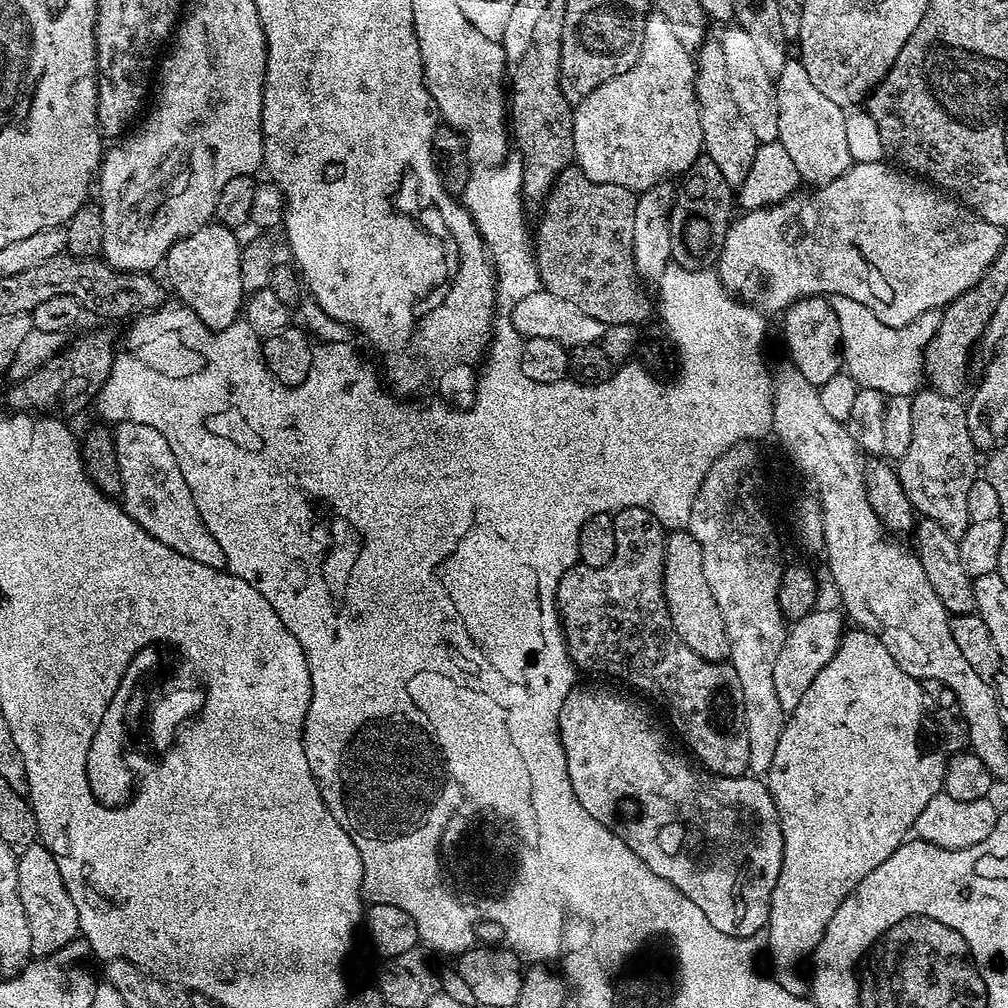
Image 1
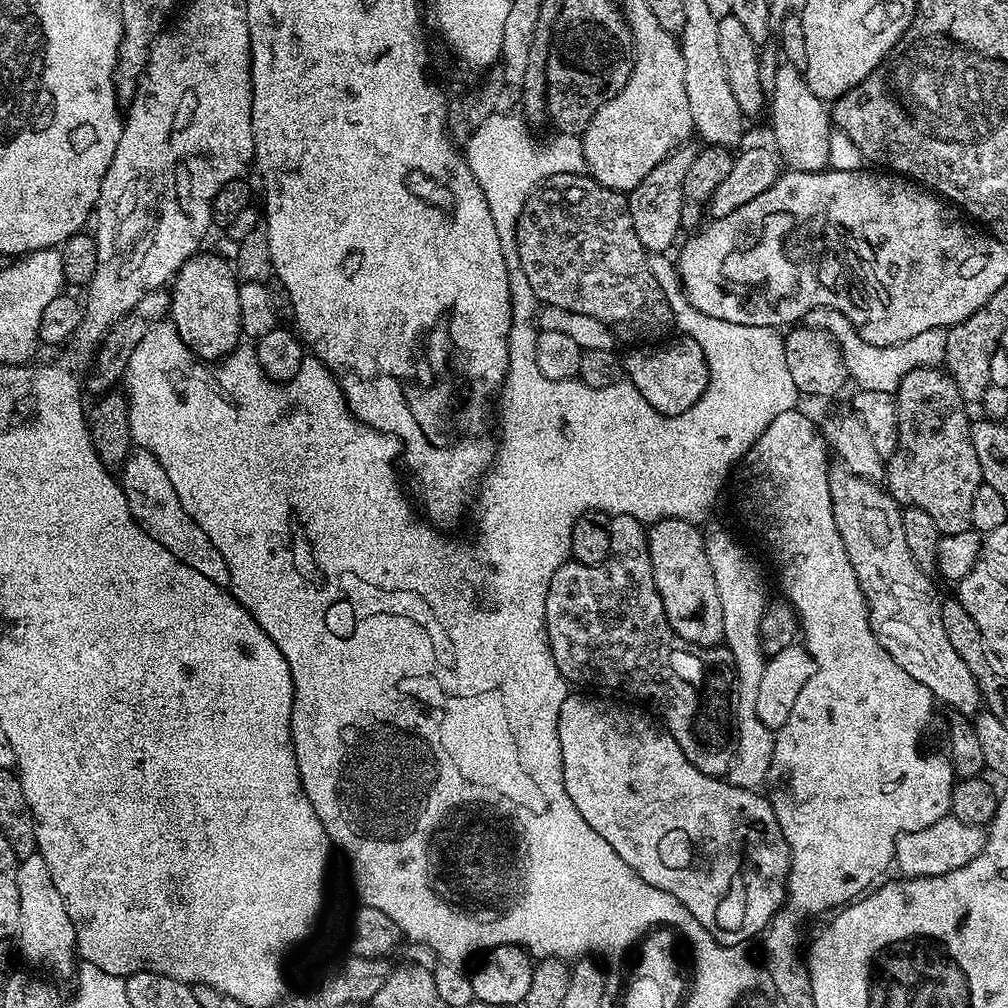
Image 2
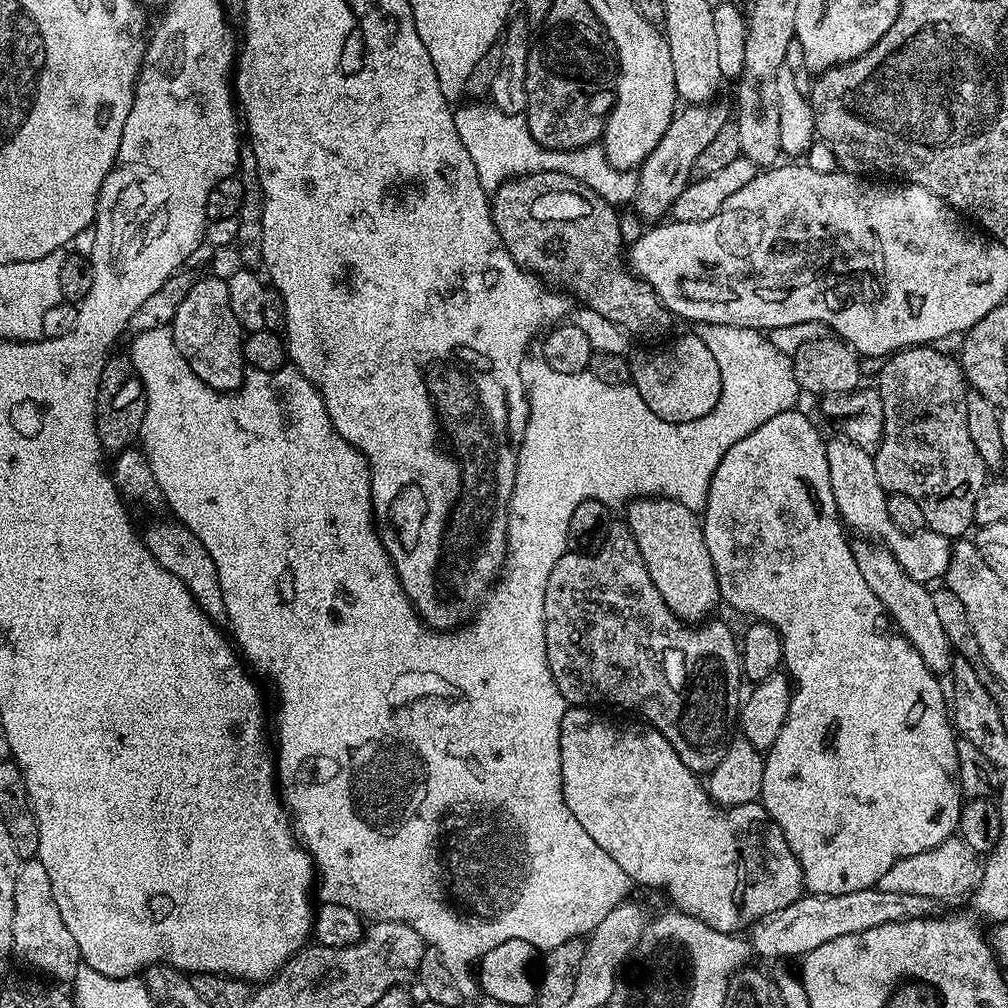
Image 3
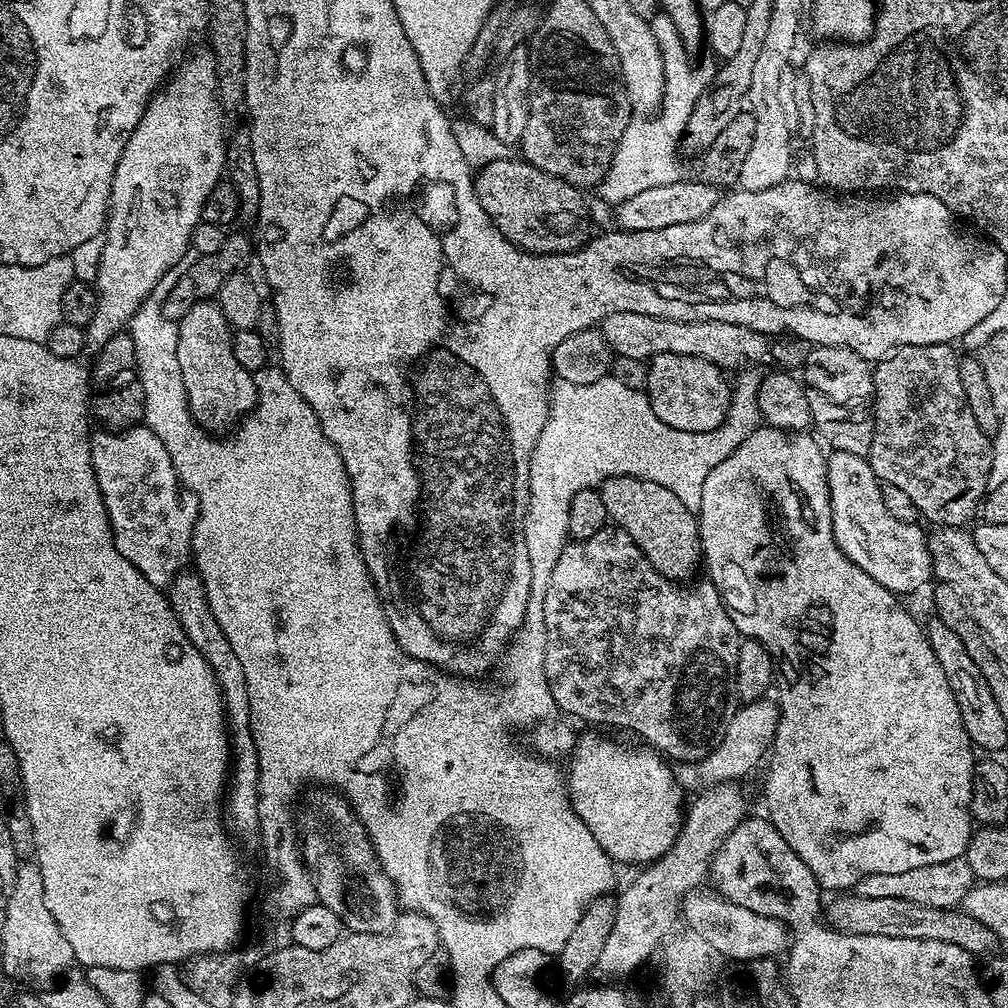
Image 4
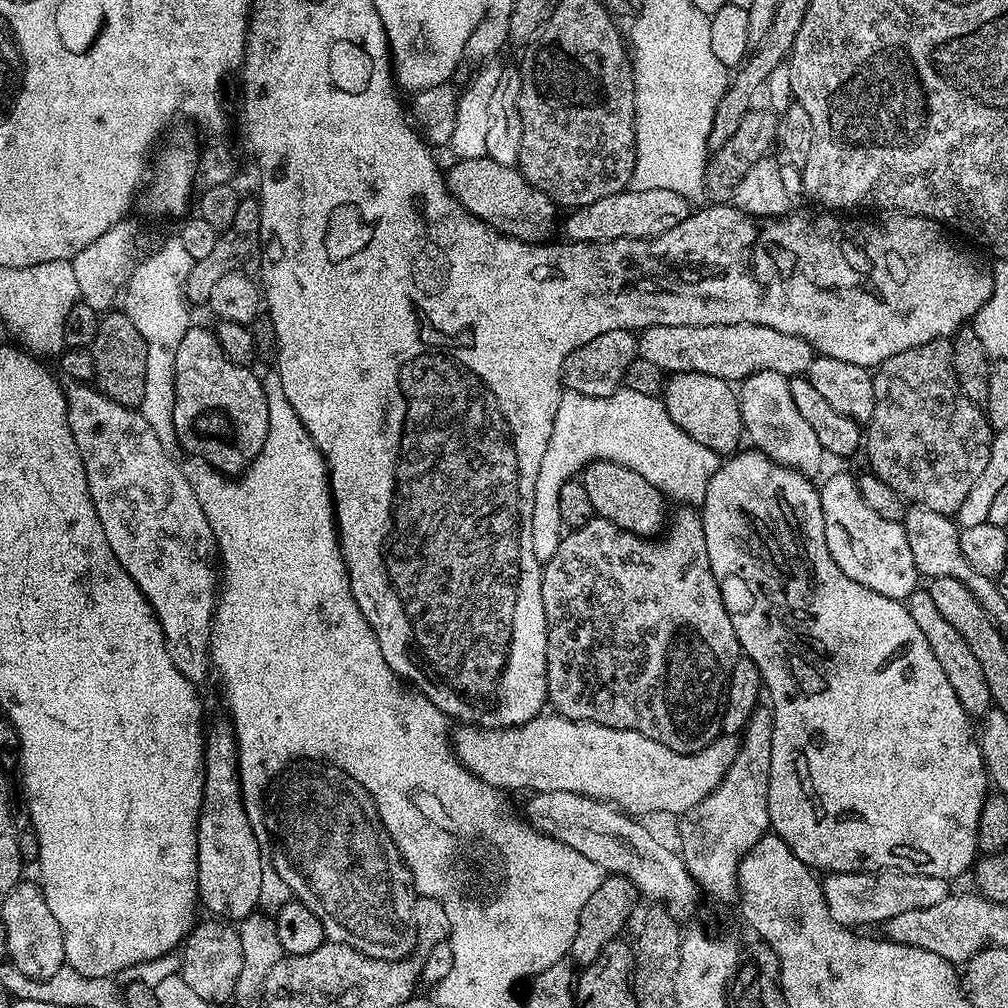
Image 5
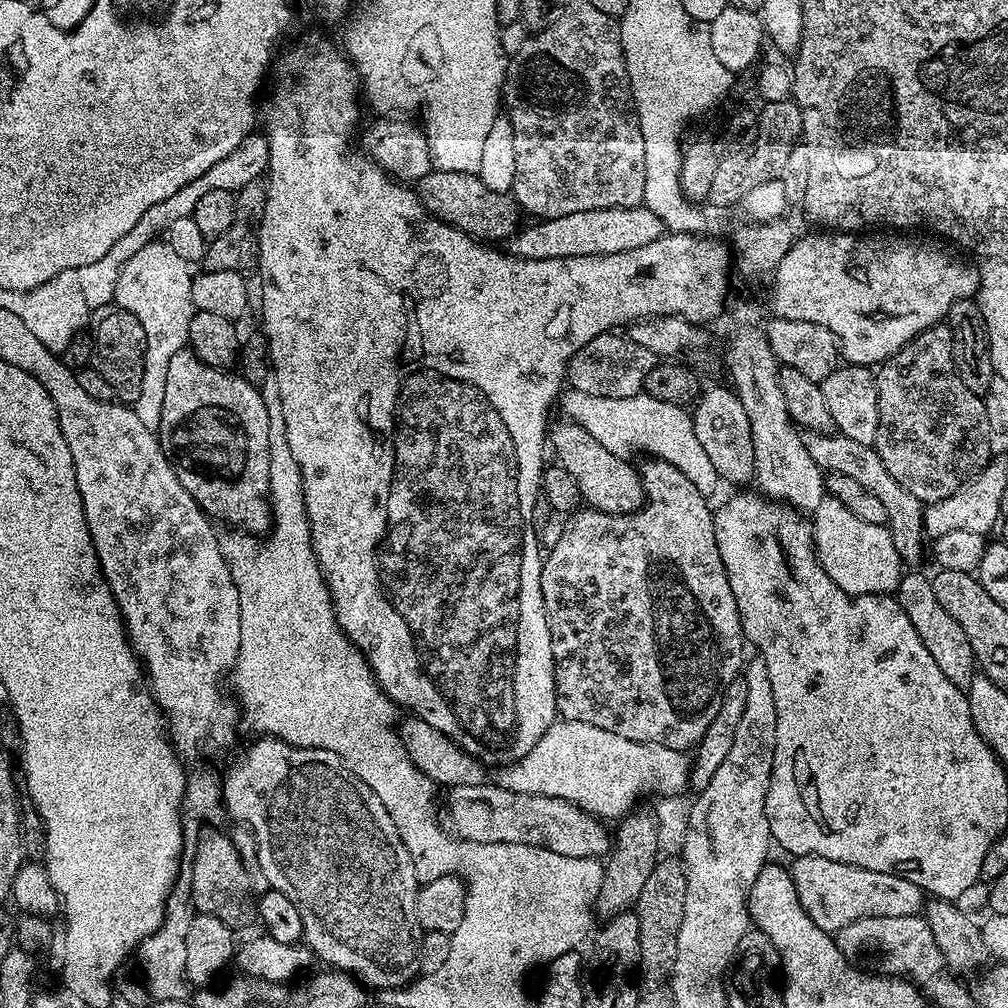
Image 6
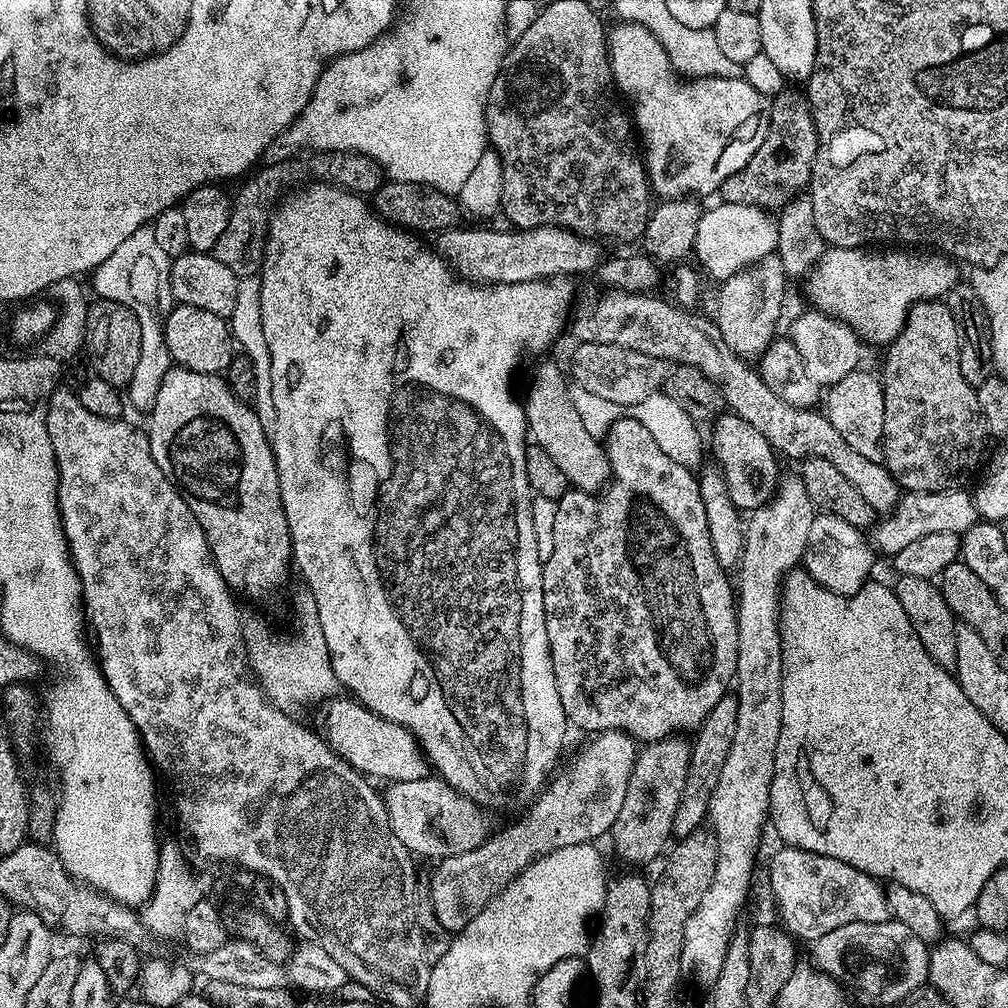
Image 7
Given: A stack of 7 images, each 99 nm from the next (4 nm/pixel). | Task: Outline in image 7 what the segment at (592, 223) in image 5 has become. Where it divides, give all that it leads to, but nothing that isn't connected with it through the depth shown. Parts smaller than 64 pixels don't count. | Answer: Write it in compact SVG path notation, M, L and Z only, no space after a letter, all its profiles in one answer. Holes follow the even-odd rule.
M457 226L439 233L435 251L448 261L453 272L477 284L513 284L549 278L572 278L575 272L597 271L601 263L595 239L579 236L569 228L522 228L499 232L492 226Z

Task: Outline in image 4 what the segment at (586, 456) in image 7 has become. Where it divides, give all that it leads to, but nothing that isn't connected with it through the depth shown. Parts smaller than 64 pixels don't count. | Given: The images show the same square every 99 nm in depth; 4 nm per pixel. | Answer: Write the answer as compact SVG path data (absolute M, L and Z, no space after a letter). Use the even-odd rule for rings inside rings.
M611 476L598 486L600 497L608 511L608 519L630 538L646 554L650 566L673 582L688 582L702 564L700 551L700 522L697 513L686 510L674 490L658 486L658 482L646 482L633 476Z

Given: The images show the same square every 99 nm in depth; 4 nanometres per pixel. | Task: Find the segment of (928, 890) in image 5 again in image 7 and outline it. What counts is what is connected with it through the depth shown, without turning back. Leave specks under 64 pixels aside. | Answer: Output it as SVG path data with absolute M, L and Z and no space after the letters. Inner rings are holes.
M780 846L768 864L768 884L780 911L779 923L801 941L814 941L822 934L830 934L830 930L838 930L838 926L846 926L850 922L882 922L890 916L888 893L885 885L875 876L867 876L846 862L838 862L838 858L826 858L801 848Z

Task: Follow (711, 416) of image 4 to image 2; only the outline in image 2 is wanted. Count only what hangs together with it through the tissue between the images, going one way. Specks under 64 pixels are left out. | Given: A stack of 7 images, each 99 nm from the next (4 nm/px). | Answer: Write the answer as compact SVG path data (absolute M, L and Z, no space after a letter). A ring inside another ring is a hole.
M690 334L667 337L657 342L633 345L621 357L625 377L639 393L664 416L684 413L701 397L708 385L708 364L705 362L704 345Z

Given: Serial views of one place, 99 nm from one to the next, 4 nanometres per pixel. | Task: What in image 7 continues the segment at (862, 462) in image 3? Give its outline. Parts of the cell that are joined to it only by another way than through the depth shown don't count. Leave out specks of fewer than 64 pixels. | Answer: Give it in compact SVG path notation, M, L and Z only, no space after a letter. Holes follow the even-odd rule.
M820 512L814 522L810 522L810 538L806 538L802 567L810 574L810 578L814 578L814 582L826 590L839 596L852 596L869 583L872 552L873 545L861 529L850 526L850 522L842 522L842 518L834 514Z

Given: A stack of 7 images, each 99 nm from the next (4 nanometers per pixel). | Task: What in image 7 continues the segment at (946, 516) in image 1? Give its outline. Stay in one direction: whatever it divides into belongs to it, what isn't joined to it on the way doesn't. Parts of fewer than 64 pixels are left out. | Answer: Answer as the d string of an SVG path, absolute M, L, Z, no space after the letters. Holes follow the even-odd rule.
M943 299L923 300L918 302L908 312L906 322L902 330L887 345L884 356L884 372L882 371L882 383L884 386L884 458L883 465L904 492L944 492L948 488L957 487L959 478L963 472L968 472L980 460L984 452L984 440L986 441L986 429L984 427L984 415L982 406L978 406L978 398L974 385L962 378L962 366L960 365L960 339L958 338L958 326L954 326L954 314L950 314L947 303Z

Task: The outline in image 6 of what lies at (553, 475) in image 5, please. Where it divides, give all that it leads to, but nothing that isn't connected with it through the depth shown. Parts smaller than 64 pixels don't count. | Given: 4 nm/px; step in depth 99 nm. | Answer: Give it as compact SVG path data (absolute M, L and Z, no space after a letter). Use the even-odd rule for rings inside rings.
M575 390L565 391L558 404L564 407L568 415L565 417L571 423L582 426L586 434L594 434L594 438L614 454L628 458L631 452L649 452L649 457L665 460L670 466L682 470L682 474L686 474L686 478L690 478L690 482L705 494L712 494L716 484L721 483L710 458L706 458L706 450L702 450L698 443L698 434L694 434L691 415L681 405L658 402L658 398L643 394L615 400Z

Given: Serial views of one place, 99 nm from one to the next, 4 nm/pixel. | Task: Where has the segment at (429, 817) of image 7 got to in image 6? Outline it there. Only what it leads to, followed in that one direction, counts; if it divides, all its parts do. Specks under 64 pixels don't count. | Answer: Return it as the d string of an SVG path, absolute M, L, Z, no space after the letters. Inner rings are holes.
M495 782L457 784L449 787L447 792L447 827L461 840L473 840L483 844L529 844L579 860L600 858L609 851L609 829L607 832L603 828L605 825L597 817L584 808L571 804L569 800L522 794L509 788L501 788Z

